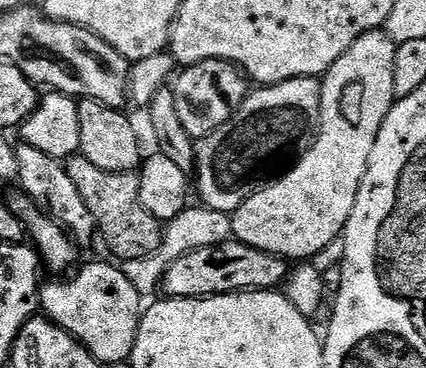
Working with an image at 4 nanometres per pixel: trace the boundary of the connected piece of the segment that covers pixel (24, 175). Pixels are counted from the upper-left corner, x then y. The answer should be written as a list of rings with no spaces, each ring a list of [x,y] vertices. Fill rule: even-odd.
[[[23,143],[16,145],[18,155],[18,185],[28,199],[48,216],[60,222],[62,228],[72,234],[72,240],[77,246],[84,247],[92,241],[92,236],[97,236],[98,230],[94,215],[90,215],[90,207],[86,207],[86,199],[82,199],[82,191],[74,187],[74,179],[70,179],[68,167],[65,162],[54,159],[50,155],[42,155],[38,147]]]

